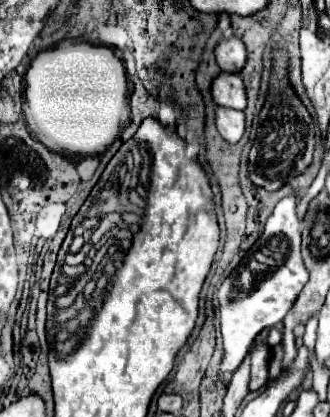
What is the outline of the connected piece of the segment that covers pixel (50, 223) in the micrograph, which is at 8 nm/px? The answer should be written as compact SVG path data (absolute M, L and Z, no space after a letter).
M52 203L46 205L36 219L36 235L44 237L44 239L52 239L60 227L60 221L66 213L66 205L64 203Z

